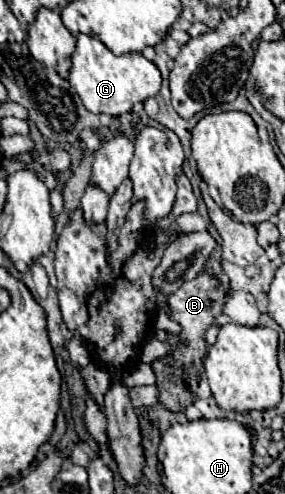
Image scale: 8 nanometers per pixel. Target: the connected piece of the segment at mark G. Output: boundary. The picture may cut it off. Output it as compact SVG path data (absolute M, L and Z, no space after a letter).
M78 35L76 53L72 57L70 69L70 85L80 95L84 107L92 113L108 113L108 115L124 115L132 111L134 103L144 103L148 97L154 97L160 91L160 71L158 67L148 61L142 53L128 53L128 55L114 55L100 39L90 35Z

